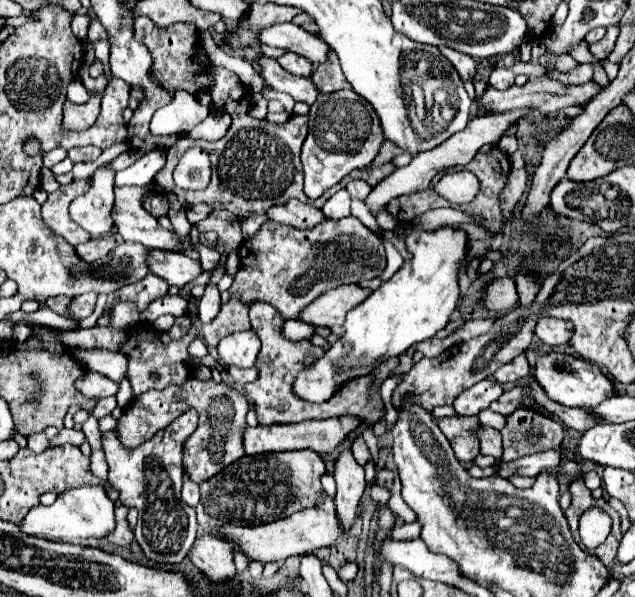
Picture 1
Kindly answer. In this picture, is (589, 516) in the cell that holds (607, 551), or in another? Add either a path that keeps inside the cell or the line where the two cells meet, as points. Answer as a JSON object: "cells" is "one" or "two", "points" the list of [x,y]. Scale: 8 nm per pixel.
{"cells":"two","points":[[584,548],[594,549],[606,541],[612,527],[610,513]]}

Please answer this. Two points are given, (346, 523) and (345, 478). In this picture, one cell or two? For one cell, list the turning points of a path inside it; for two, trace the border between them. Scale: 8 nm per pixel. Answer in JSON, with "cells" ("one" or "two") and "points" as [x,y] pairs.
{"cells":"one","points":[[346,493]]}

